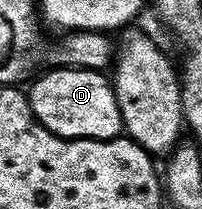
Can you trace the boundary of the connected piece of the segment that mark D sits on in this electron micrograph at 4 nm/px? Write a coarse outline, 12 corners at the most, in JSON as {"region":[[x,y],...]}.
{"region":[[52,68],[27,87],[32,115],[60,138],[121,133],[99,70]]}

